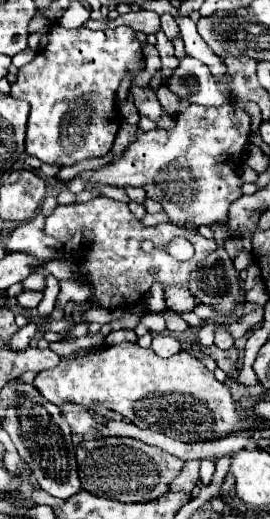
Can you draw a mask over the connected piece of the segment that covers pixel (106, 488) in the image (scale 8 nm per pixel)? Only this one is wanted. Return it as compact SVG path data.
M85 437L77 445L77 463L81 487L85 491L121 503L147 503L163 497L185 465L185 461L163 449L131 437Z

